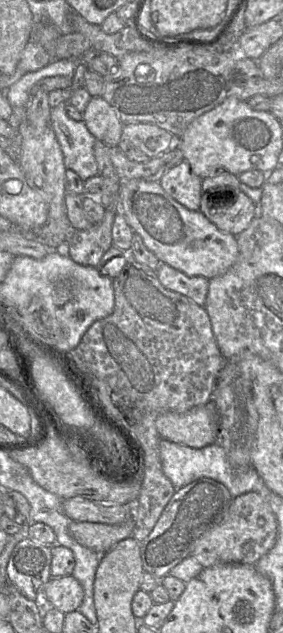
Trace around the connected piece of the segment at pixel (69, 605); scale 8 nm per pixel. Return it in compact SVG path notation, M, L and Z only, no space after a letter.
M72 574L51 578L43 590L43 604L63 613L76 611L83 598L84 589Z

